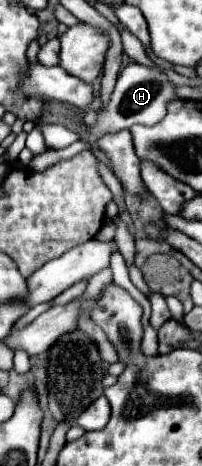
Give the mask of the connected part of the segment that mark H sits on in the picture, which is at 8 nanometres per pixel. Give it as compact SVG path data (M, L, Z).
M129 63L117 77L117 85L109 101L109 109L99 111L99 121L95 127L91 127L91 133L97 137L103 137L105 133L111 133L111 131L129 129L135 123L155 125L165 117L169 101L179 99L175 91L177 91L177 85L169 81L169 77L163 71L155 67L145 67L139 63Z

